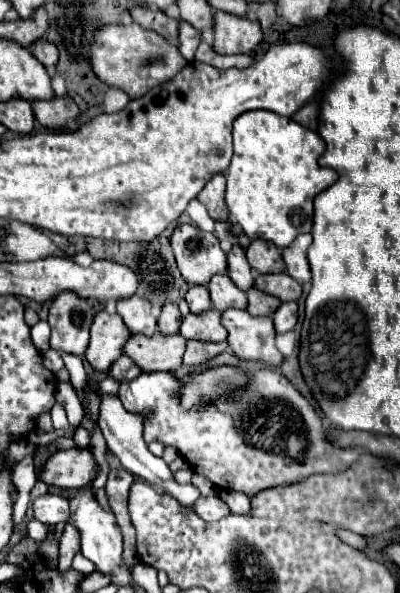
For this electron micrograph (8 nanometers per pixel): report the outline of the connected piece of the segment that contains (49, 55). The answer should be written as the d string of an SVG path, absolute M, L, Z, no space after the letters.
M38 39L38 41L34 41L34 43L30 45L30 51L32 51L32 55L34 55L42 65L46 65L46 67L56 65L56 61L58 61L58 49L56 49L56 45L50 43L48 39Z

